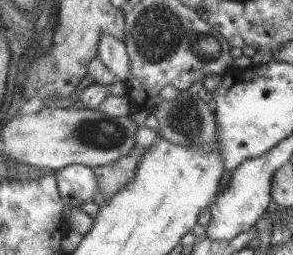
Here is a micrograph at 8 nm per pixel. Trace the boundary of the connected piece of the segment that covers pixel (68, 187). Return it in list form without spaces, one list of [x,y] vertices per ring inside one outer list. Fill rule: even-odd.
[[[70,164],[55,171],[57,193],[67,207],[77,207],[79,201],[90,198],[97,191],[95,175],[90,167]]]

